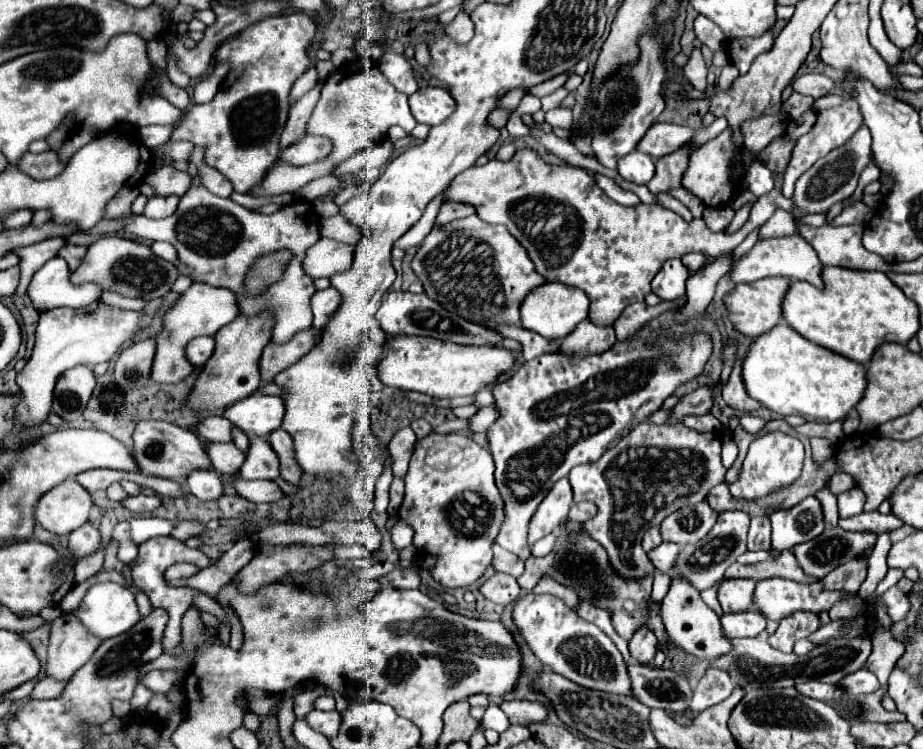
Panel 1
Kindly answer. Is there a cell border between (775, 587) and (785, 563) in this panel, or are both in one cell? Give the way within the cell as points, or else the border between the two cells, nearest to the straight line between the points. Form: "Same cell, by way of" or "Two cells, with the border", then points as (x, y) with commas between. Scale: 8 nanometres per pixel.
Two cells, with the border (756, 582), (770, 579), (771, 577), (782, 577), (797, 583), (812, 585), (818, 580)

